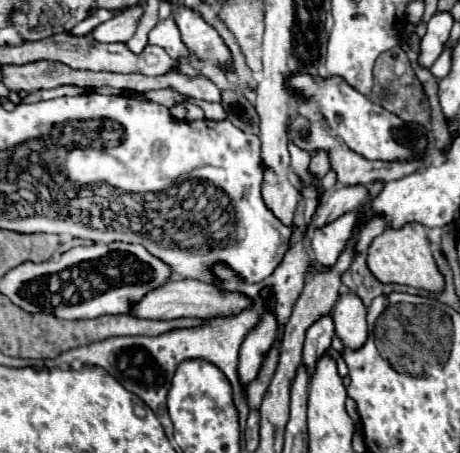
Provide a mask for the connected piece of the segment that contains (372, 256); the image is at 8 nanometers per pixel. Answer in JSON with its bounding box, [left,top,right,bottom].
[367,223,443,293]

